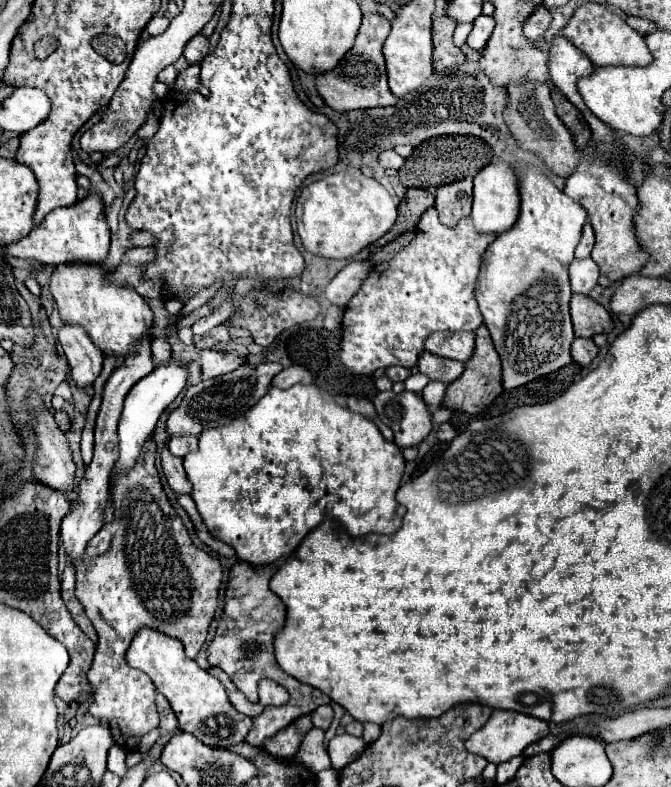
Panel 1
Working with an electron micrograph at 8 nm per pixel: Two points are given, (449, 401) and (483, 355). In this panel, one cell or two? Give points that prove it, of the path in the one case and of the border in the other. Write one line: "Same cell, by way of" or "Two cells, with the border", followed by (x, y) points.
Same cell, by way of (457, 386)

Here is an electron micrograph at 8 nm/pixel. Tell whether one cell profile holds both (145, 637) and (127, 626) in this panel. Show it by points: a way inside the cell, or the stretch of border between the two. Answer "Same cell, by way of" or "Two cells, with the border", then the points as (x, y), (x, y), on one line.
Two cells, with the border (126, 658), (125, 655), (130, 647), (132, 638), (134, 638), (134, 634), (140, 628), (155, 628), (173, 637)

